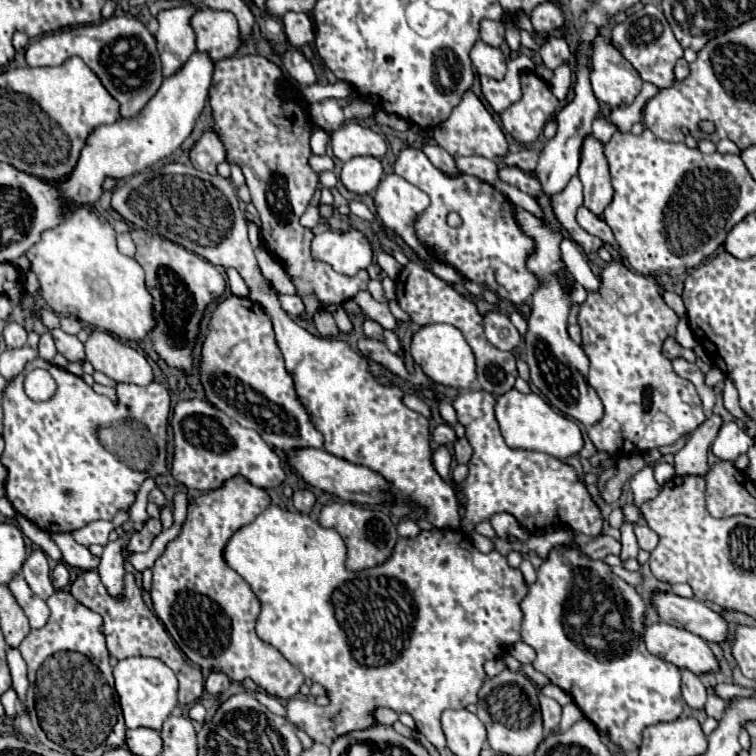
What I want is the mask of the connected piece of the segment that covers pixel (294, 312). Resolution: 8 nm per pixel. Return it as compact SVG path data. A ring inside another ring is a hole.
M280 294L280 302L282 302L282 308L284 308L292 318L306 316L306 308L304 308L304 302L300 300L300 296L296 296L296 294L292 294L292 296Z

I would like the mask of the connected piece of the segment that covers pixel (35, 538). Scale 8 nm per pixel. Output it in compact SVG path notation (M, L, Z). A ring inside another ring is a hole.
M30 528L30 540L32 540L34 544L38 544L38 546L44 550L44 554L48 554L52 560L60 560L60 550L58 550L58 546L54 544L54 540L52 540L44 530L40 530L40 528Z

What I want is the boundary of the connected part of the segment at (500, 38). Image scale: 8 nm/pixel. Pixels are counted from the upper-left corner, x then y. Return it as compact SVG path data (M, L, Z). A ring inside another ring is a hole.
M480 20L480 40L490 46L500 46L504 42L504 26L500 20Z

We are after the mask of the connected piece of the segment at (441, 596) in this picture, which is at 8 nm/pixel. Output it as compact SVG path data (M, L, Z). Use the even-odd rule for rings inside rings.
M268 506L254 522L242 526L226 544L224 548L224 560L226 564L236 570L252 588L252 592L258 596L262 610L256 618L256 634L272 644L274 648L280 650L280 654L292 664L296 666L306 678L310 678L312 682L320 682L326 692L332 696L332 704L328 706L316 706L310 700L302 700L302 698L290 698L286 702L286 712L288 712L288 720L298 724L300 728L304 728L310 738L314 742L322 742L326 746L332 744L332 740L340 734L346 734L350 730L358 730L358 728L366 728L374 722L372 712L380 706L392 708L396 714L400 712L408 712L414 720L416 720L416 728L426 734L426 738L438 748L442 750L446 746L446 738L440 726L440 714L446 708L466 708L468 704L476 704L476 694L486 678L482 664L486 660L492 658L500 658L512 644L516 644L520 640L520 624L522 624L522 608L520 608L520 600L524 600L524 596L528 594L528 584L520 572L520 568L512 568L508 564L508 560L504 556L500 556L496 550L482 554L480 550L474 548L474 544L462 536L458 538L456 530L432 530L432 532L420 532L416 538L400 538L394 554L390 560L386 560L384 564L376 566L376 568L368 568L362 572L348 572L344 568L344 560L346 560L346 546L340 538L340 534L332 528L322 528L318 522L314 522L310 516L304 516L300 512L288 512L282 510L278 506ZM338 590L338 598L332 598L332 594Z

